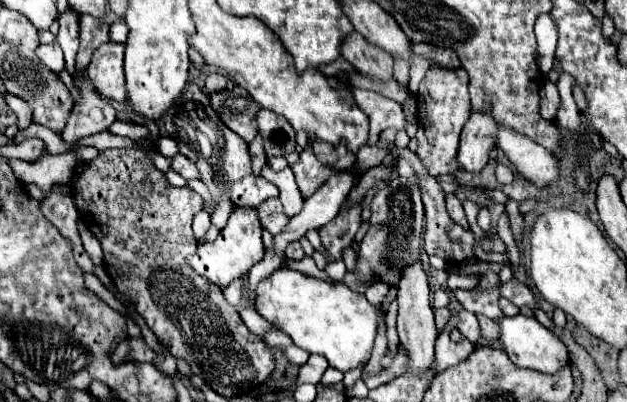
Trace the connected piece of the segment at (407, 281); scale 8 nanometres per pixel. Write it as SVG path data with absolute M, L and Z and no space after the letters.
M417 259L411 265L405 265L401 271L401 279L397 283L397 303L399 303L399 315L397 315L397 333L401 345L407 349L409 355L409 371L429 371L435 359L435 319L431 311L431 295L429 295L429 283L427 275L421 267L421 261Z

